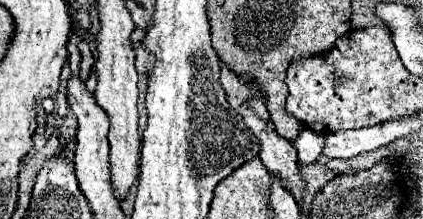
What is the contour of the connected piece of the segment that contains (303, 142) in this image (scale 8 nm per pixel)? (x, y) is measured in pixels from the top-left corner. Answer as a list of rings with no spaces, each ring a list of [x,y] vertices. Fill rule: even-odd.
[[[308,128],[302,130],[300,136],[292,144],[298,150],[298,158],[302,164],[312,164],[322,154],[322,136]]]

